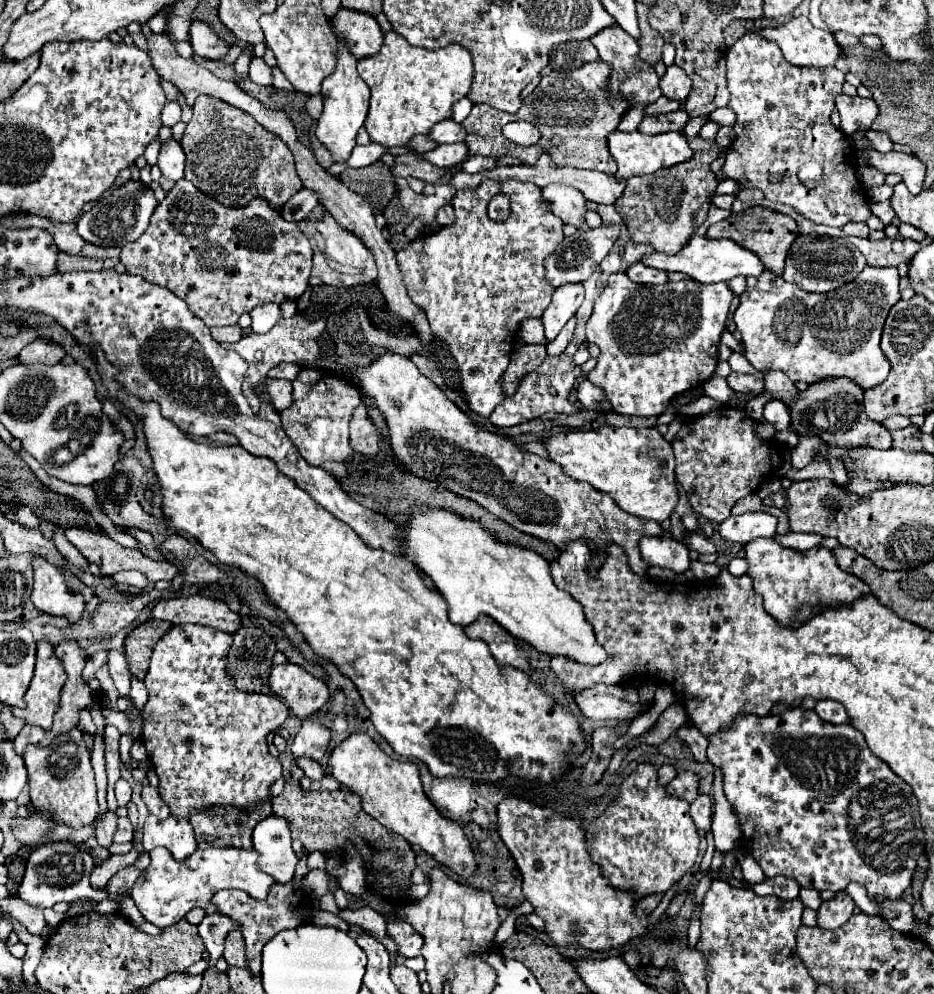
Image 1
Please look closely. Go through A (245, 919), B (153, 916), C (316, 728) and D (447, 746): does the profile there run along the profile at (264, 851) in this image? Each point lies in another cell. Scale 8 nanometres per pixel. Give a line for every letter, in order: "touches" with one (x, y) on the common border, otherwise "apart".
A: touches (284, 882)
B: touches (259, 868)
C: apart
D: apart

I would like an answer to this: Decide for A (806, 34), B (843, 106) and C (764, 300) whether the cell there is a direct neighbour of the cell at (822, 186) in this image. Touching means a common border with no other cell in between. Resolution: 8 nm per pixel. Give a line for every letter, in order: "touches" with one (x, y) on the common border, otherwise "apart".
A: touches (786, 58)
B: touches (835, 100)
C: apart

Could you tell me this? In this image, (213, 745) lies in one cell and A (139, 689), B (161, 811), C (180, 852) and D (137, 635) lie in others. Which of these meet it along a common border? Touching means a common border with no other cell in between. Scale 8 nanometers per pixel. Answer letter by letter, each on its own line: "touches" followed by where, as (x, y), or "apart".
A: touches (147, 694)
B: touches (163, 801)
C: touches (177, 818)
D: touches (152, 651)

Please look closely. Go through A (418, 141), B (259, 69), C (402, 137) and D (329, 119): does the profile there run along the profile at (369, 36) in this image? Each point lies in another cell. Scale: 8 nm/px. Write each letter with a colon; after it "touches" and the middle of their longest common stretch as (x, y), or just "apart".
A: apart
B: apart
C: touches (377, 52)
D: touches (344, 38)

